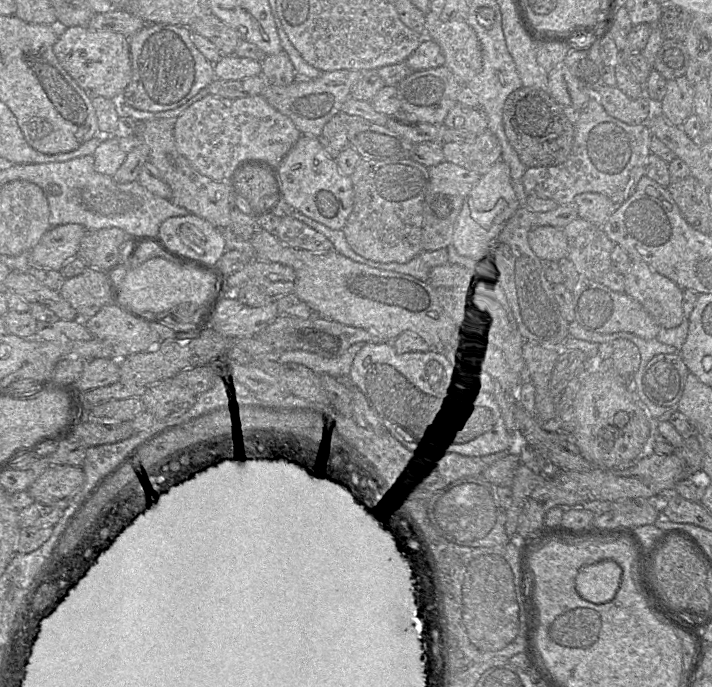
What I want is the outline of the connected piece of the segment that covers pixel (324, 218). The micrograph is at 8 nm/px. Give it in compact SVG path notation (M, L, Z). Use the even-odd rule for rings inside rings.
M301 135L277 167L283 201L288 206L330 229L343 229L353 207L351 177L340 172L317 137Z

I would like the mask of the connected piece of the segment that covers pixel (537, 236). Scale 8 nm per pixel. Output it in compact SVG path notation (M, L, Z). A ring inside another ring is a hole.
M536 227L529 232L528 243L541 261L560 262L568 257L568 243L563 229Z

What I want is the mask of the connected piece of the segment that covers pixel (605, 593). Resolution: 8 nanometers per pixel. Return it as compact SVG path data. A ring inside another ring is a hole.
M602 560L583 566L576 578L579 595L594 604L603 604L614 599L621 584L621 566L613 560Z

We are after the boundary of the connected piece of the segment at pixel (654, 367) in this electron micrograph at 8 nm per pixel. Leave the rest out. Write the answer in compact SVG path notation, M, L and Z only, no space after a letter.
M680 353L658 354L647 363L642 375L646 397L655 405L676 405L683 394L689 371Z

